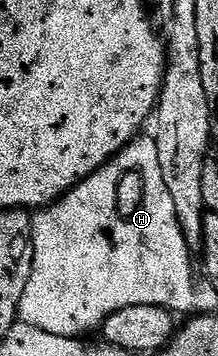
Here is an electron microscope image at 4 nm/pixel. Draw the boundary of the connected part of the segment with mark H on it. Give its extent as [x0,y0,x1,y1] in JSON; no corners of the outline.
[18,138,196,337]

